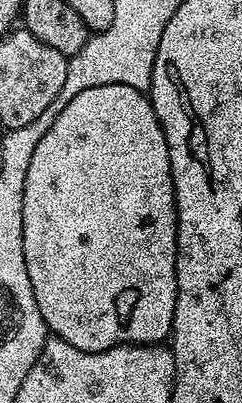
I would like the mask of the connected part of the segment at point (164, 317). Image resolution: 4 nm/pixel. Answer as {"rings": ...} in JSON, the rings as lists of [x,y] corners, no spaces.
{"rings":[[[99,84],[99,88],[87,88],[87,92],[79,92],[75,100],[64,103],[58,109],[55,116],[55,124],[47,128],[47,136],[39,140],[34,155],[31,156],[31,165],[27,168],[27,180],[23,184],[23,256],[27,264],[27,276],[31,276],[31,288],[35,291],[35,304],[39,304],[39,312],[45,321],[45,329],[54,338],[67,340],[79,352],[103,352],[122,344],[135,346],[151,346],[161,344],[172,335],[173,317],[175,316],[175,296],[177,295],[177,201],[173,195],[173,173],[171,172],[171,160],[167,140],[163,136],[163,128],[158,124],[153,103],[149,101],[148,93],[144,90],[136,90],[127,84]]]}

